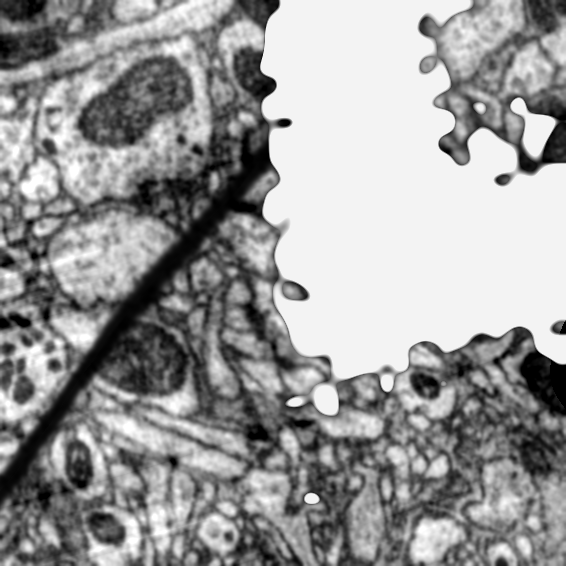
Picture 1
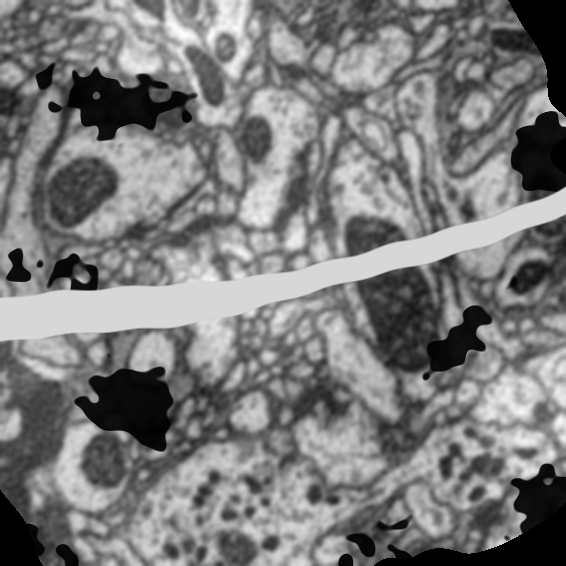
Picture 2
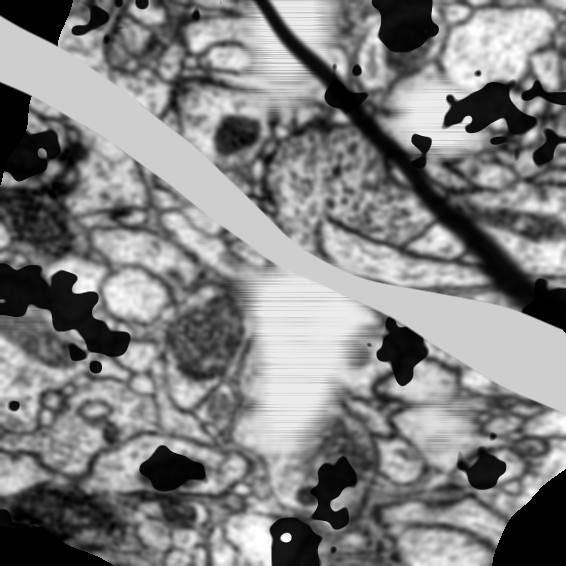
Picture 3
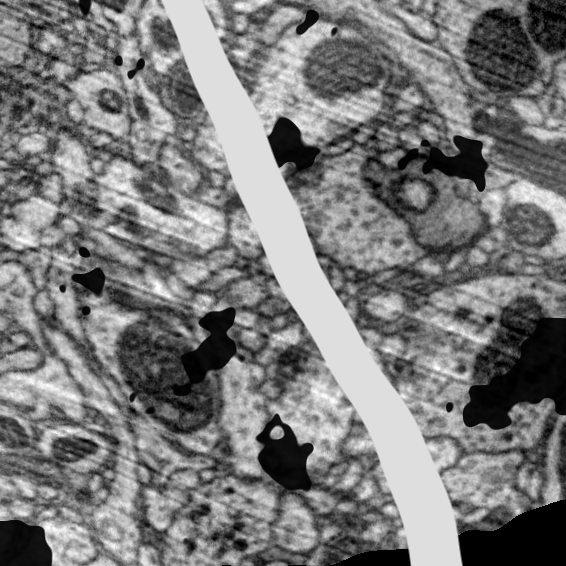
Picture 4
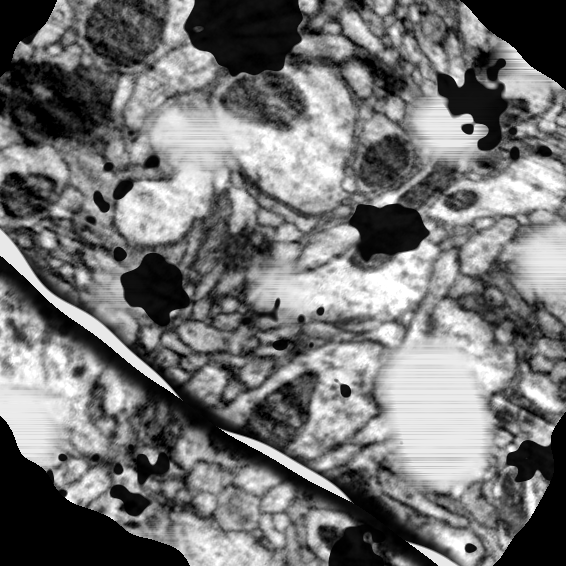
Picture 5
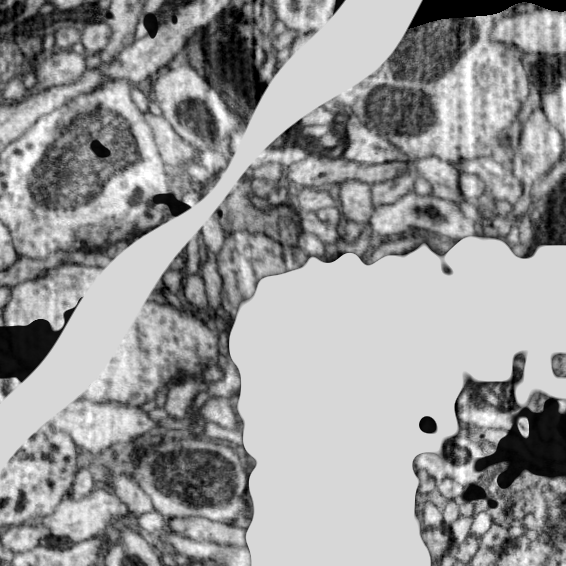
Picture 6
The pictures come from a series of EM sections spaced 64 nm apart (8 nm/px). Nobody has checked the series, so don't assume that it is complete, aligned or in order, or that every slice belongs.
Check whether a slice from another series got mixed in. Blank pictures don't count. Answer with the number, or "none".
3

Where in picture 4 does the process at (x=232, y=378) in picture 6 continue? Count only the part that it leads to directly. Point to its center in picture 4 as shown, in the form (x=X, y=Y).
(x=278, y=303)

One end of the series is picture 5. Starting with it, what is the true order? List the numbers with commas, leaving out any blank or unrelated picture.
5, 2, 4, 1, 6

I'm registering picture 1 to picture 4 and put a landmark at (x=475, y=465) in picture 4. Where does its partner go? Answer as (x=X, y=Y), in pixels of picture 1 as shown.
(x=25, y=149)

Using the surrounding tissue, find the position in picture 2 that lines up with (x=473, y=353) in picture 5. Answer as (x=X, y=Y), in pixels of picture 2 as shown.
(x=373, y=58)

